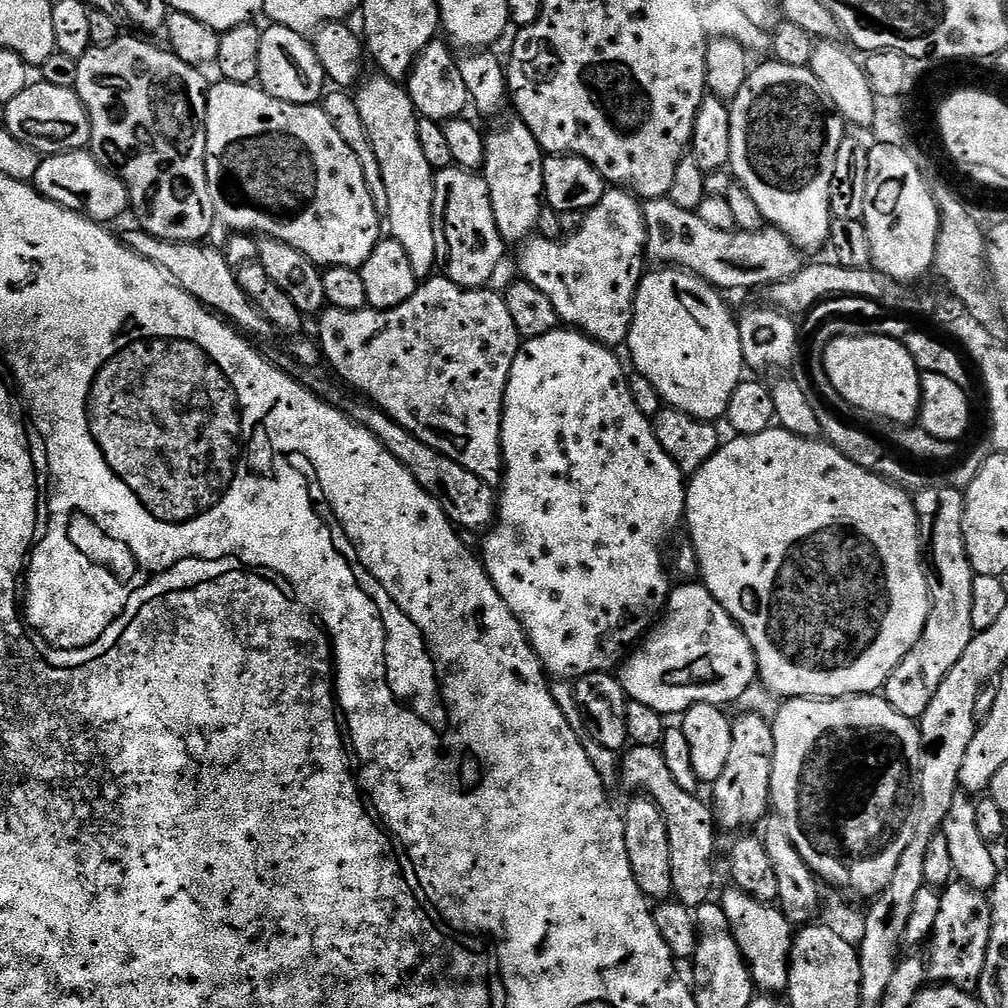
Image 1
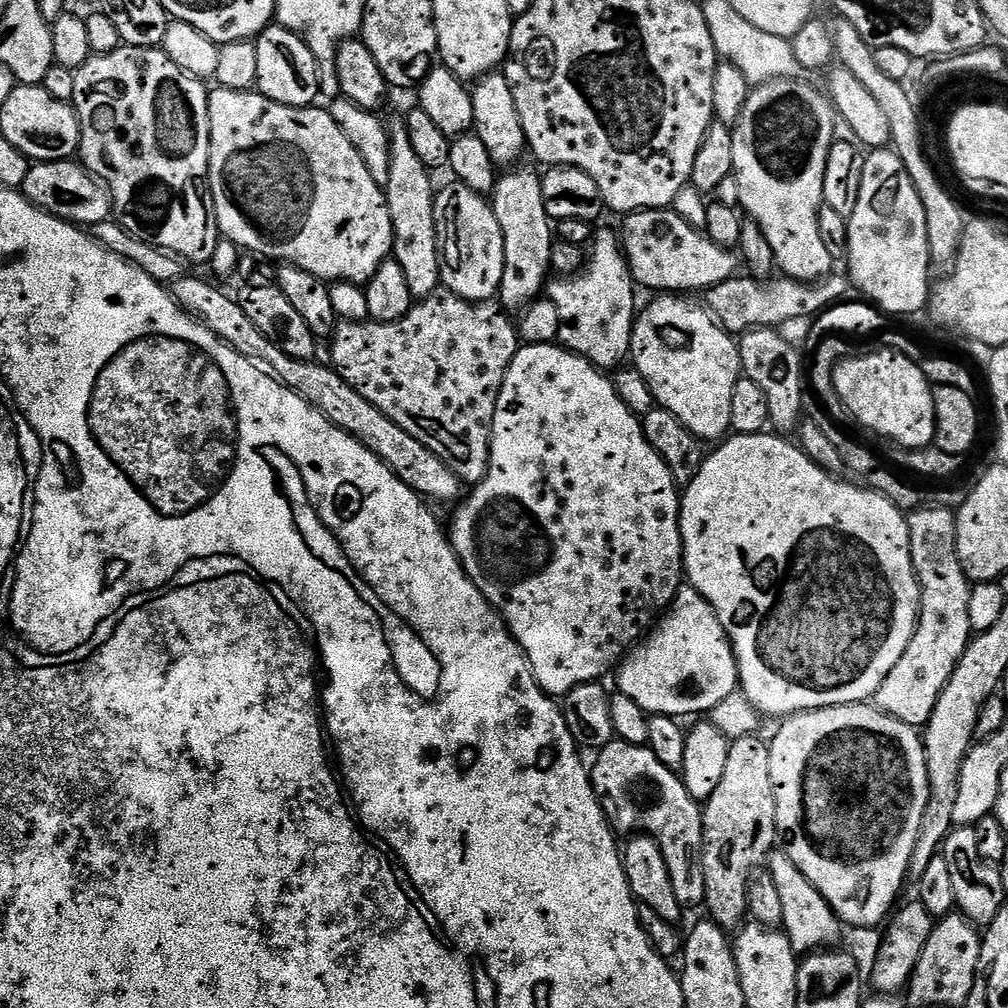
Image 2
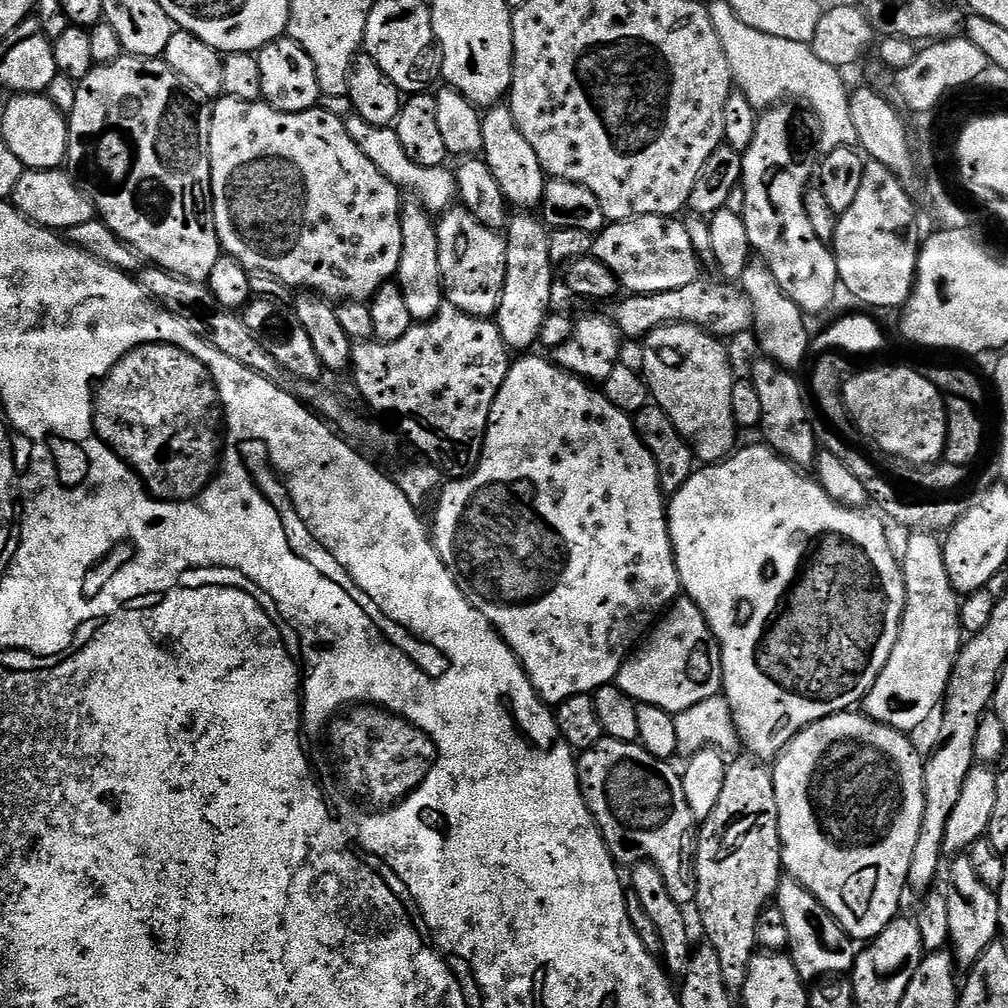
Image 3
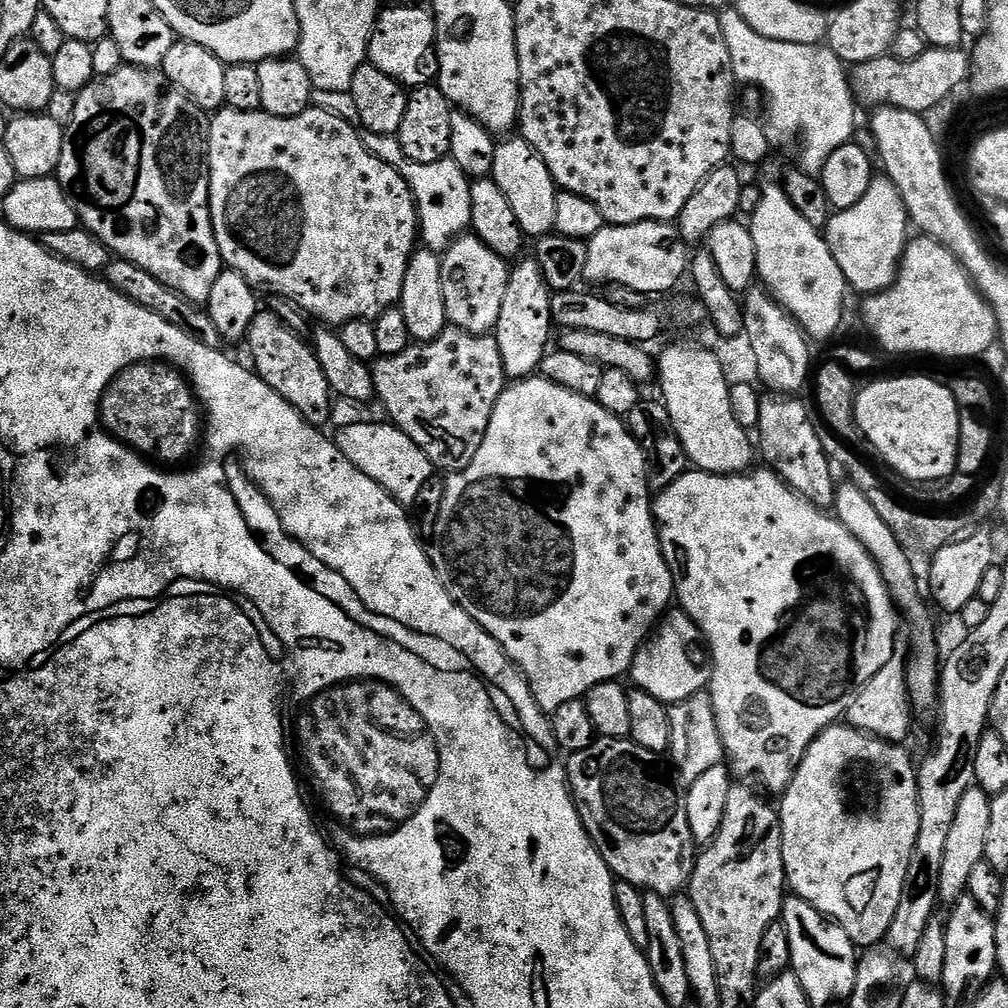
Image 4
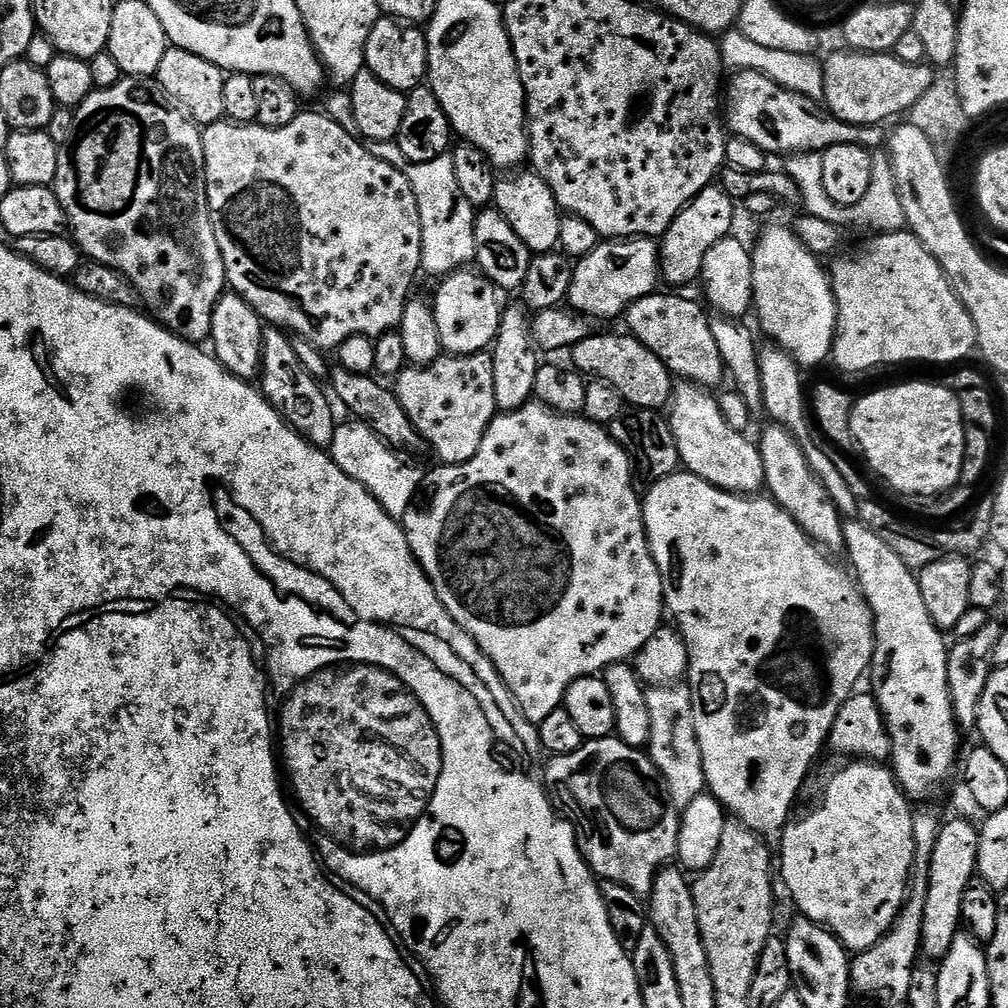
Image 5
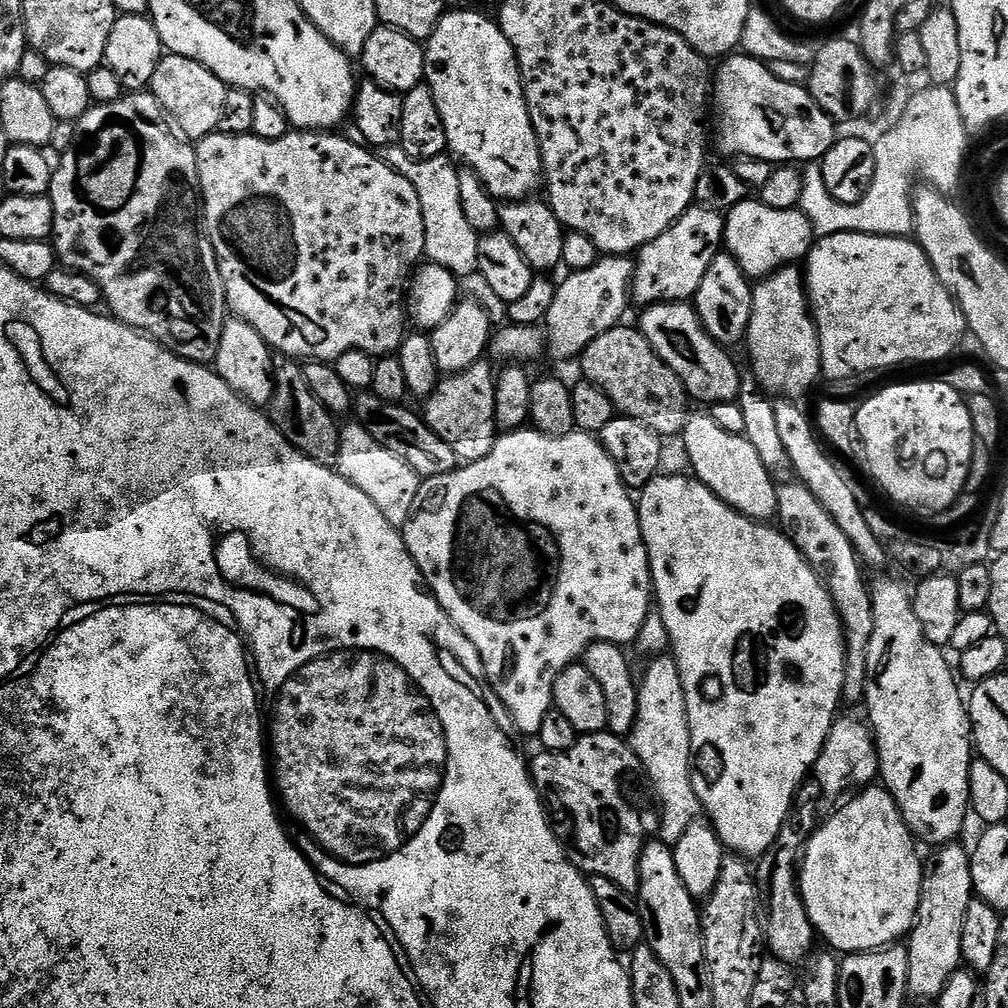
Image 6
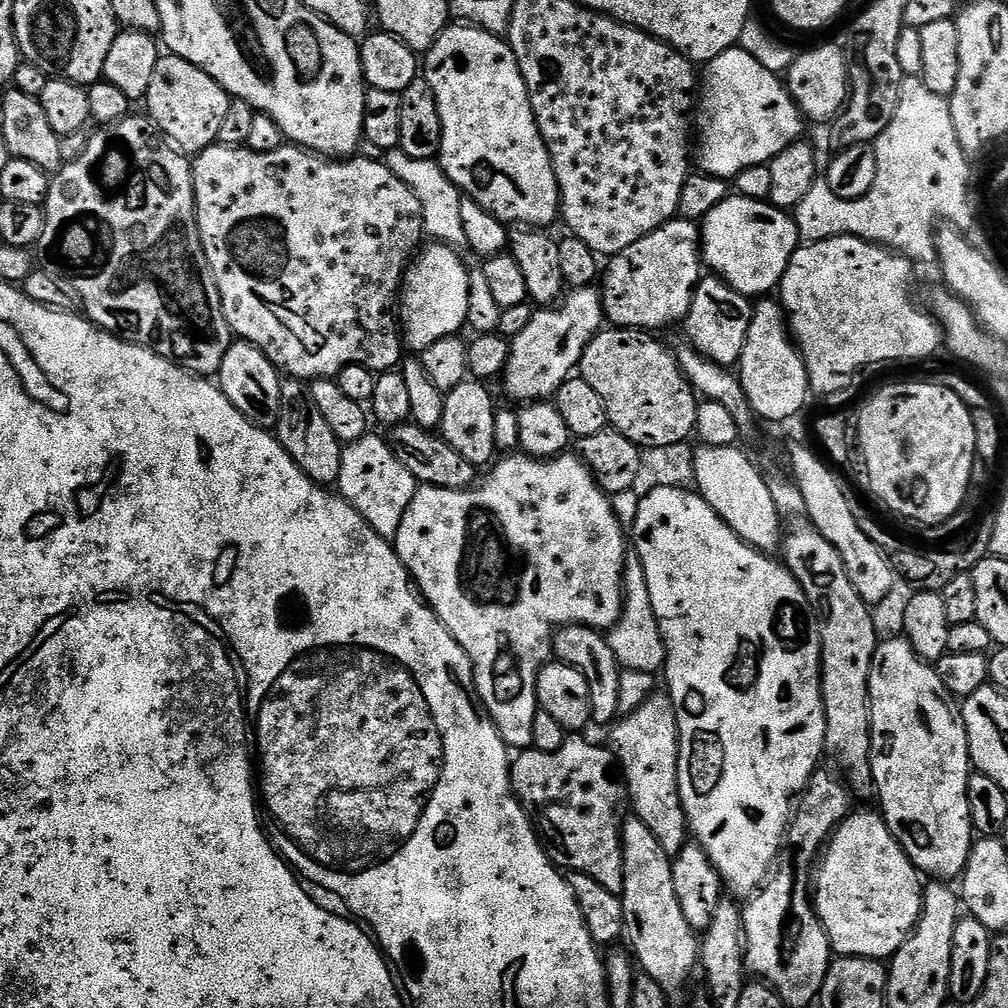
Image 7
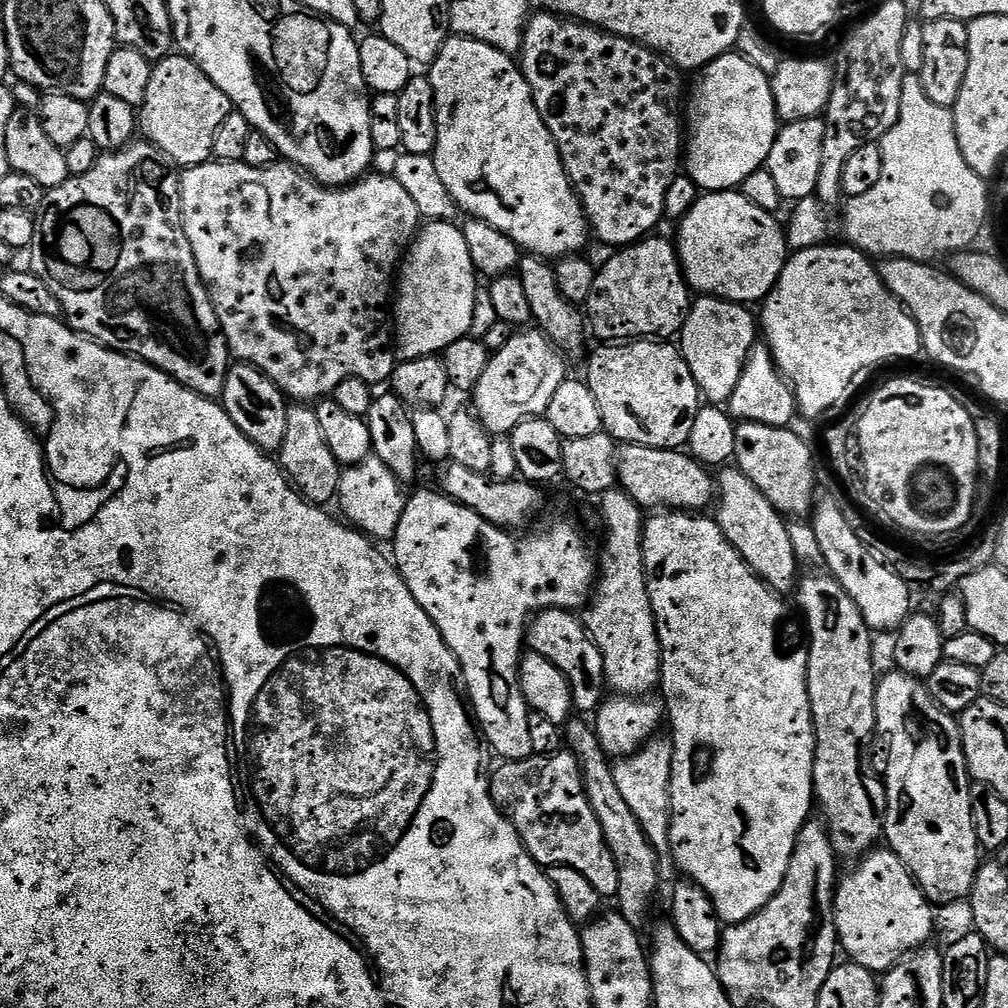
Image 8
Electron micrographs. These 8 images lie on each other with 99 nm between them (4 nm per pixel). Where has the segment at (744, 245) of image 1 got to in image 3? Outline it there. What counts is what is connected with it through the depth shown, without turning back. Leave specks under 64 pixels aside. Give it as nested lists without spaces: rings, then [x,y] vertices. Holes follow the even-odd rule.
[[[635,216],[632,220],[609,223],[595,237],[594,256],[611,270],[619,281],[619,287],[632,294],[678,290],[682,286],[690,286],[702,276],[702,265],[690,242],[690,234],[686,234],[683,219],[676,216]]]

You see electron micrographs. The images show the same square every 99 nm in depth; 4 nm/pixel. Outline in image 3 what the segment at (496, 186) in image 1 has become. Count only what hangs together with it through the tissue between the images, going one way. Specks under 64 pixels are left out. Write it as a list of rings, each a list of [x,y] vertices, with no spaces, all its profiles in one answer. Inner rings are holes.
[[[516,214],[506,225],[506,278],[502,286],[500,305],[494,317],[502,338],[509,349],[528,350],[539,341],[542,322],[550,315],[552,304],[552,271],[550,232],[543,219],[536,214]],[[520,215],[520,216],[516,216]],[[536,215],[536,216],[532,216]],[[549,307],[549,308],[548,308]]]

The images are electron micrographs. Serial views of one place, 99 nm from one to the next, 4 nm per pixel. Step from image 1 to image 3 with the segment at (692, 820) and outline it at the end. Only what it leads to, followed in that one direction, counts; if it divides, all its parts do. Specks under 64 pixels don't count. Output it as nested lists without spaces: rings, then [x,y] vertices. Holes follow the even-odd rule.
[[[607,738],[599,740],[592,748],[587,748],[578,756],[578,767],[580,770],[580,789],[584,795],[584,800],[588,803],[588,808],[592,812],[592,817],[596,820],[596,824],[600,827],[600,832],[604,836],[604,841],[608,847],[608,851],[612,854],[612,859],[624,866],[644,862],[651,862],[656,865],[656,869],[664,875],[666,888],[670,894],[670,898],[674,898],[674,902],[678,902],[681,906],[688,906],[695,901],[696,898],[696,845],[698,843],[698,822],[694,818],[694,814],[690,814],[690,806],[686,806],[686,794],[682,790],[683,775],[679,771],[672,769],[673,765],[666,760],[654,758],[654,754],[647,752],[645,748],[640,747],[639,743],[627,744],[621,740],[609,740]]]

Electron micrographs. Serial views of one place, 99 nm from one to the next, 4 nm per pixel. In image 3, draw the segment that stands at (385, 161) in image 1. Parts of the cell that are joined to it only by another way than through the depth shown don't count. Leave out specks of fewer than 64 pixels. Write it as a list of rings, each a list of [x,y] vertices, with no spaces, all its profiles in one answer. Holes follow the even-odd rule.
[[[405,199],[400,205],[402,222],[402,258],[398,283],[402,296],[406,298],[413,321],[423,322],[438,314],[441,304],[445,303],[444,285],[440,283],[440,263],[438,262],[437,221],[416,200]]]

